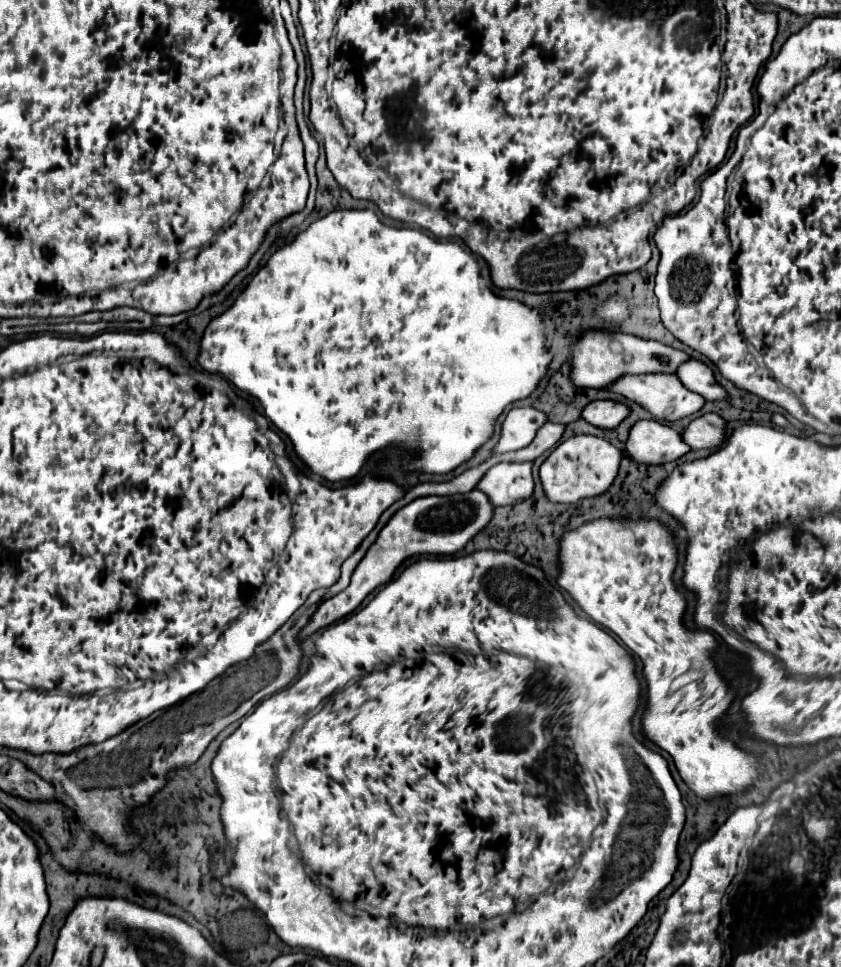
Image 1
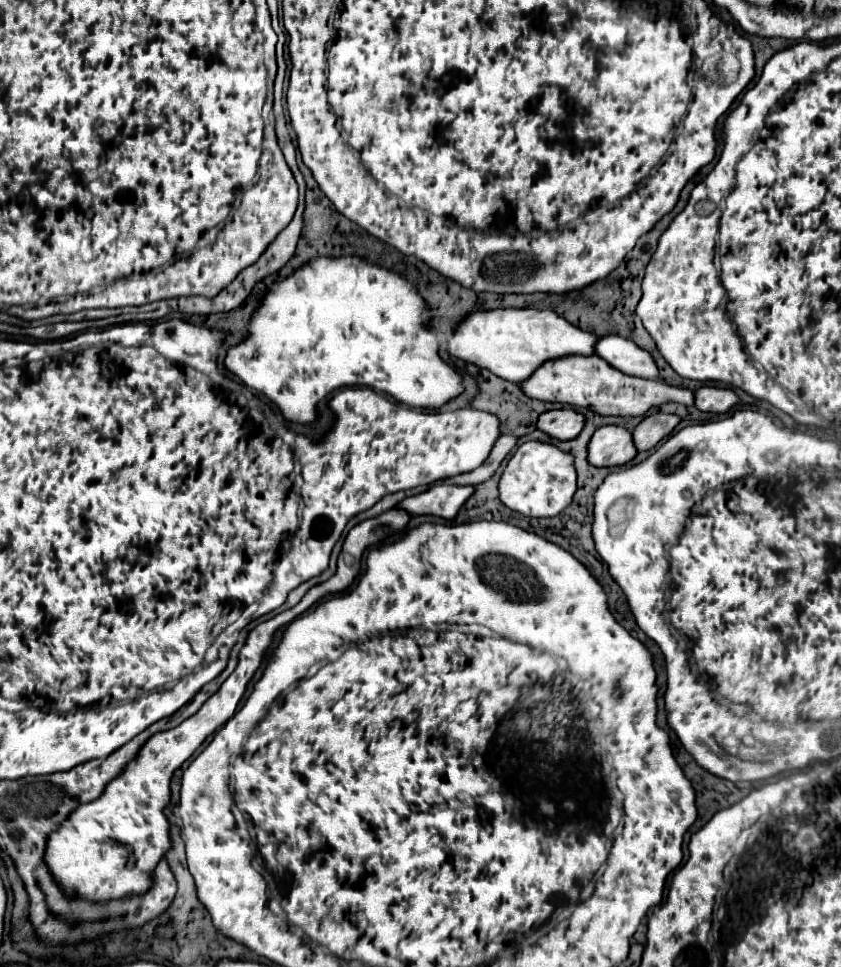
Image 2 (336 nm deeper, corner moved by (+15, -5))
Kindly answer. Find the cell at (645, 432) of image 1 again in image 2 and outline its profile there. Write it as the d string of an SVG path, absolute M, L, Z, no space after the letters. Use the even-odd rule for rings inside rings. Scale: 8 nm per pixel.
M619 425L599 427L593 433L593 437L587 445L587 451L589 451L587 459L595 467L625 465L637 455L631 433Z

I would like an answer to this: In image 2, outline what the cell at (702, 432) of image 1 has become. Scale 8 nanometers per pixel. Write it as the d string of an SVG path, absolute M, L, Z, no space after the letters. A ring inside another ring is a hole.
M651 413L647 415L633 431L633 441L639 451L649 451L653 449L663 437L667 437L679 423L681 419L677 415L667 415L667 413Z

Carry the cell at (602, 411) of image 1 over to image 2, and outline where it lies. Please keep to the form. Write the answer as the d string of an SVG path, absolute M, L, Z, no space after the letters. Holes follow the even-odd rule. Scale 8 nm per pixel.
M553 409L539 415L537 427L549 437L569 441L575 439L585 425L585 417L573 409Z

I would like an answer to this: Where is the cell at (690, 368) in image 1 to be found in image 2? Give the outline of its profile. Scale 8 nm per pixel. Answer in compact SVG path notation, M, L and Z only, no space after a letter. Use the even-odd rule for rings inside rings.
M605 335L597 339L595 355L605 359L615 369L623 371L625 375L645 377L645 379L657 379L659 369L645 349L637 347L633 341L619 337L619 335Z

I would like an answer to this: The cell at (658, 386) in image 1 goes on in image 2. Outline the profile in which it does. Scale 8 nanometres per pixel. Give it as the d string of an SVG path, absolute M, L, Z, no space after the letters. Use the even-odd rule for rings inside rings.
M597 355L589 357L559 357L557 361L545 361L529 381L521 381L521 391L539 401L563 403L571 407L589 407L599 415L621 415L621 417L641 417L651 407L659 407L667 401L675 401L681 405L693 405L693 391L683 387L671 387L657 379L641 379L631 377L609 363L605 363Z

